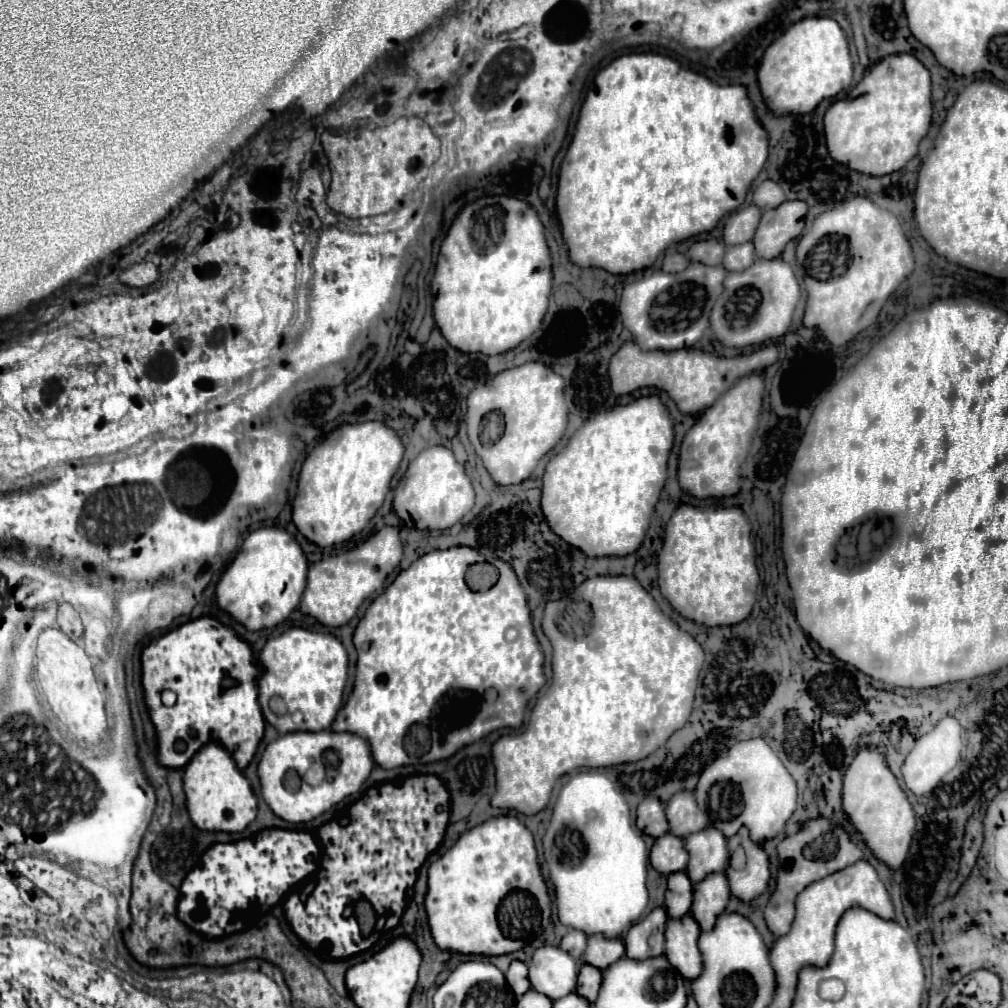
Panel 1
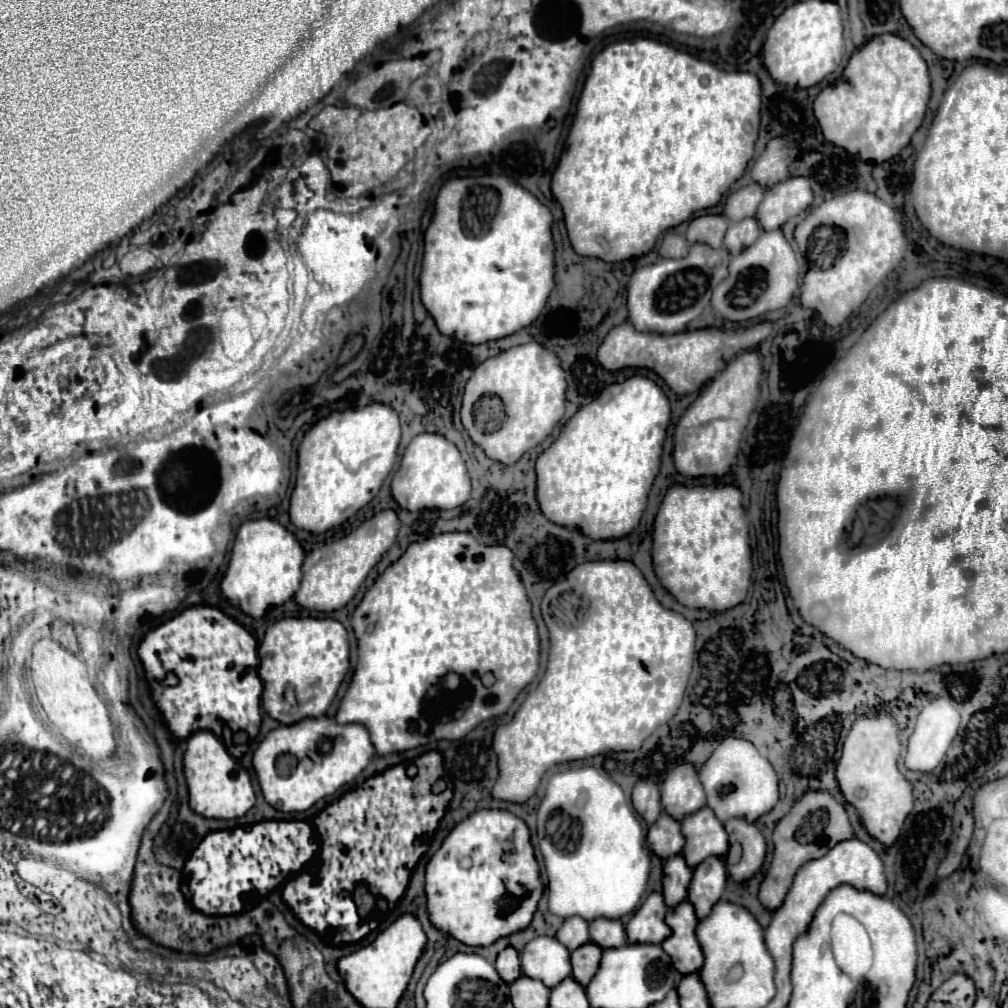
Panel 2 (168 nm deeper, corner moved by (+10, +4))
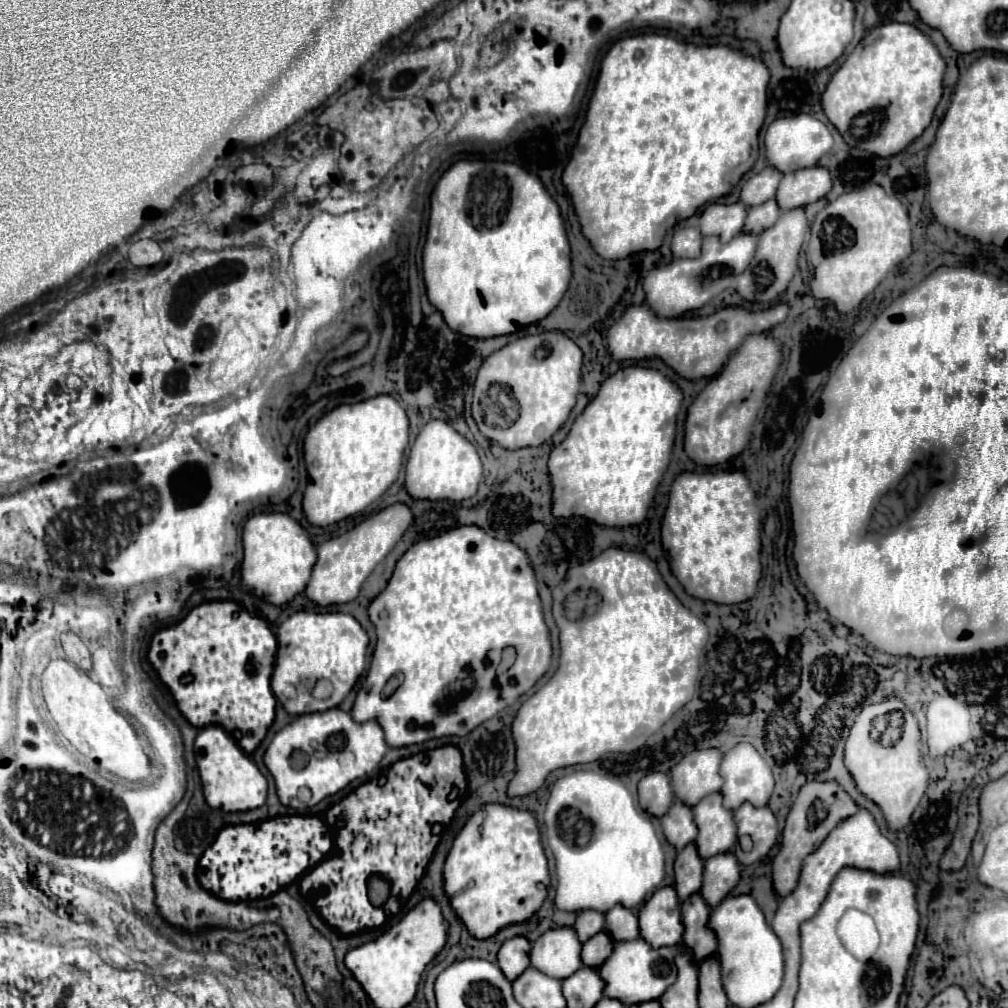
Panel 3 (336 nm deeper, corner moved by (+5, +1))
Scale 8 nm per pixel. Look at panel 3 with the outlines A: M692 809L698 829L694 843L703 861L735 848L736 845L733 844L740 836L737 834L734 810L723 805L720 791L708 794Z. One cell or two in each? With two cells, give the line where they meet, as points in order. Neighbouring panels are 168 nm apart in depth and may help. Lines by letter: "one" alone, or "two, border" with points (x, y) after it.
A: one

